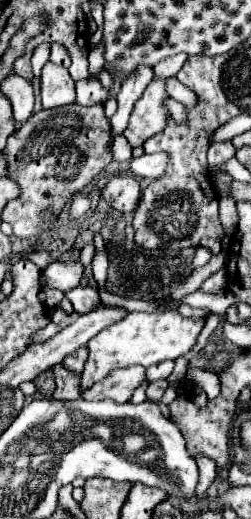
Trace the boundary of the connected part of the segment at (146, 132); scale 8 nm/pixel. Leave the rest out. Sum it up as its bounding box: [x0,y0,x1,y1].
[125,80,167,146]

